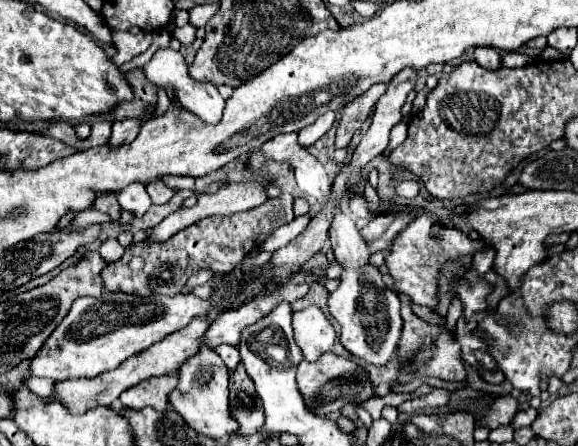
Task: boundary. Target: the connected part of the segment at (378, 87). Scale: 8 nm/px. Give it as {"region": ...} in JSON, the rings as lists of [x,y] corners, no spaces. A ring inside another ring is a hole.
{"region":[[[376,83],[372,89],[368,89],[364,95],[360,95],[358,99],[350,101],[344,105],[344,115],[342,121],[338,125],[338,133],[336,133],[336,147],[348,147],[350,139],[354,135],[356,129],[360,129],[360,125],[368,119],[370,109],[376,105],[376,101],[386,93],[386,85],[384,83]]]}

